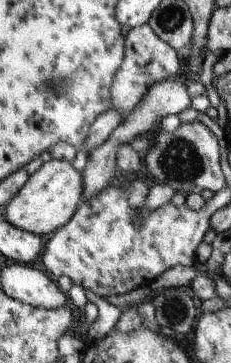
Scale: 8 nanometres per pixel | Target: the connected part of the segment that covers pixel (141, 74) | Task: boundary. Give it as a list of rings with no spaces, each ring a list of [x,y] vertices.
[[[149,24],[132,28],[124,42],[124,61],[120,69],[114,75],[112,89],[110,89],[111,107],[114,107],[122,120],[126,119],[142,101],[142,97],[148,93],[148,89],[158,83],[166,81],[170,77],[182,75],[182,66],[178,52],[172,49],[168,43],[160,39]]]

